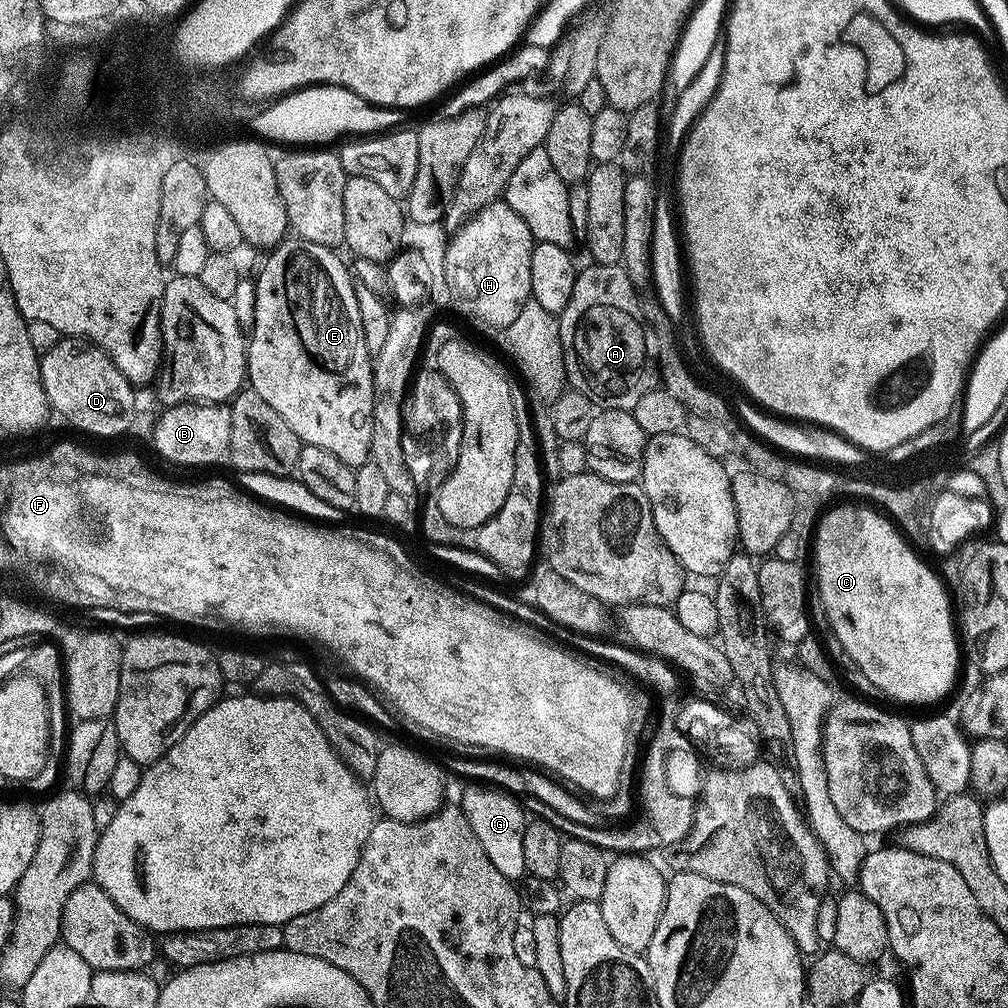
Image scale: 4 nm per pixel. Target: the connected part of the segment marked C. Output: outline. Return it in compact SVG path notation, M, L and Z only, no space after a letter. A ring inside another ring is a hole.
M848 504L845 508L832 508L820 520L816 532L814 528L814 560L816 556L816 584L820 587L822 611L828 615L828 626L834 630L838 642L846 650L849 661L860 667L860 672L880 692L885 692L892 700L900 704L932 704L940 700L956 684L956 671L962 664L962 648L958 643L958 628L954 623L954 608L948 601L948 592L944 584L916 557L917 549L902 535L900 528L887 515L881 514L875 507L855 508Z

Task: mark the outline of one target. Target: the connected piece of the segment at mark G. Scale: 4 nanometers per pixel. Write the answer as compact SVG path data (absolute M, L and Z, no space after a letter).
M472 782L468 786L461 794L458 806L463 810L466 822L470 822L470 830L474 830L478 842L482 842L482 850L486 850L490 862L494 862L494 867L506 879L513 882L523 881L526 875L526 858L522 851L522 834L526 823L525 805L517 797L495 786L485 786L480 782Z

